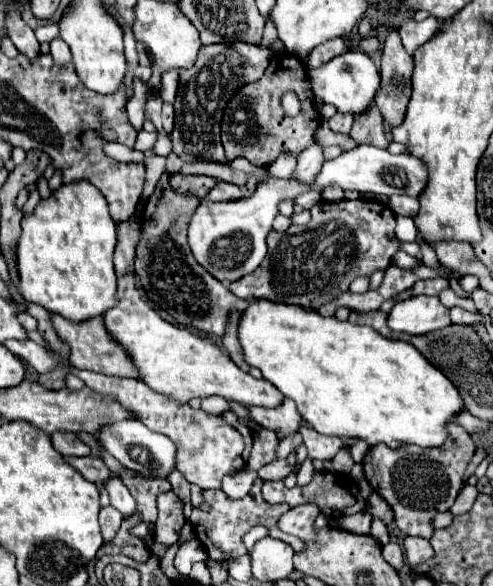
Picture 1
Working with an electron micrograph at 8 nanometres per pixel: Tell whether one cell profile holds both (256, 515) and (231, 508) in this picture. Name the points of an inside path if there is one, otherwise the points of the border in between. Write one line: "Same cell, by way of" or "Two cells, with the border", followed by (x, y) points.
Same cell, by way of (245, 505)

